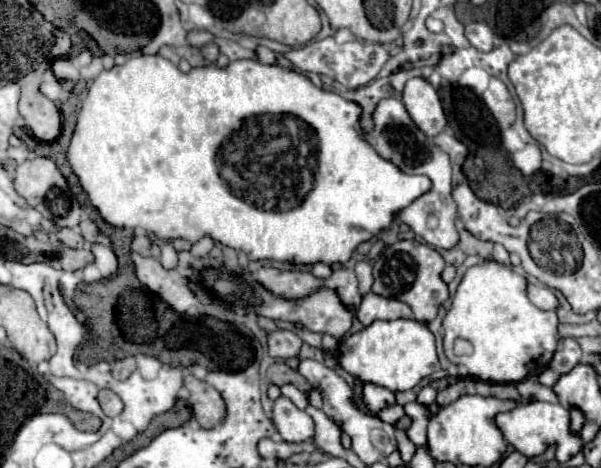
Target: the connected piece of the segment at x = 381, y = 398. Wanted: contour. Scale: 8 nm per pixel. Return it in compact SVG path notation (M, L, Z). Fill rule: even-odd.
M373 383L363 385L363 397L361 399L363 399L363 405L373 413L395 403L395 395L389 389L383 389L383 387L373 385Z

